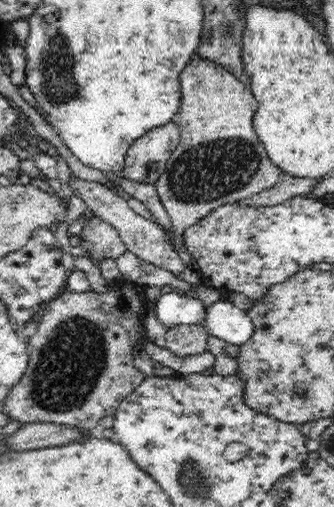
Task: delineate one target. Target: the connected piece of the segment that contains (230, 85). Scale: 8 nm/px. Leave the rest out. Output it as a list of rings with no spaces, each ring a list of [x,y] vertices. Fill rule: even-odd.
[[[195,55],[179,73],[179,81],[183,91],[183,101],[177,115],[181,139],[166,164],[166,171],[155,184],[158,197],[177,233],[183,231],[183,228],[191,227],[216,207],[243,201],[247,197],[271,189],[278,183],[282,173],[282,170],[272,163],[262,140],[253,131],[253,115],[257,111],[257,101],[253,93],[243,87],[230,71],[214,61]]]

